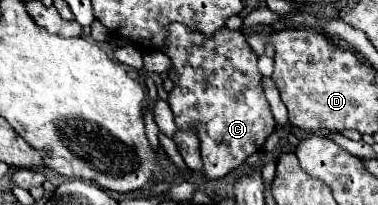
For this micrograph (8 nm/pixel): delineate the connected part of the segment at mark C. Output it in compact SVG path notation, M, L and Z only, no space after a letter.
M179 23L169 27L165 55L169 55L173 61L173 69L169 77L175 81L175 89L169 93L169 105L175 115L175 123L179 129L195 127L199 133L203 181L221 179L231 169L239 167L249 155L257 153L265 145L267 137L275 131L275 119L261 87L261 73L253 61L257 59L257 55L253 53L253 49L249 47L241 31L221 29L213 37L203 37L201 33L187 29L185 25L179 25Z

